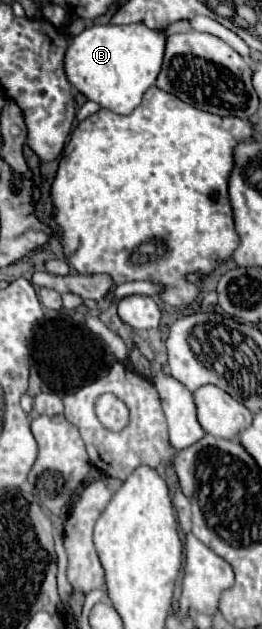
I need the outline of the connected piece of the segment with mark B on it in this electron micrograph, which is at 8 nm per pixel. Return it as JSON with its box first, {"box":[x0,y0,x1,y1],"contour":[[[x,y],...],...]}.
{"box":[65,24,165,116],"contour":[[[95,24],[75,36],[65,52],[65,74],[71,85],[89,100],[115,114],[127,116],[155,84],[165,54],[165,34],[145,24]]]}

